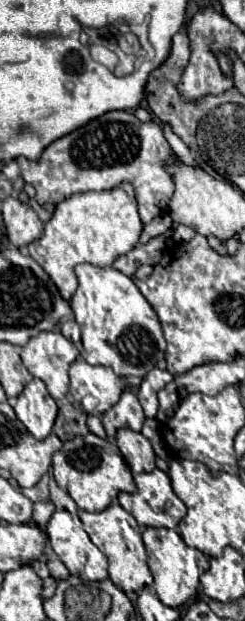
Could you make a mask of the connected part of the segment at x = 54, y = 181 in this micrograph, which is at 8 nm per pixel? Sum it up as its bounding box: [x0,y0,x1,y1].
[17,111,179,225]

